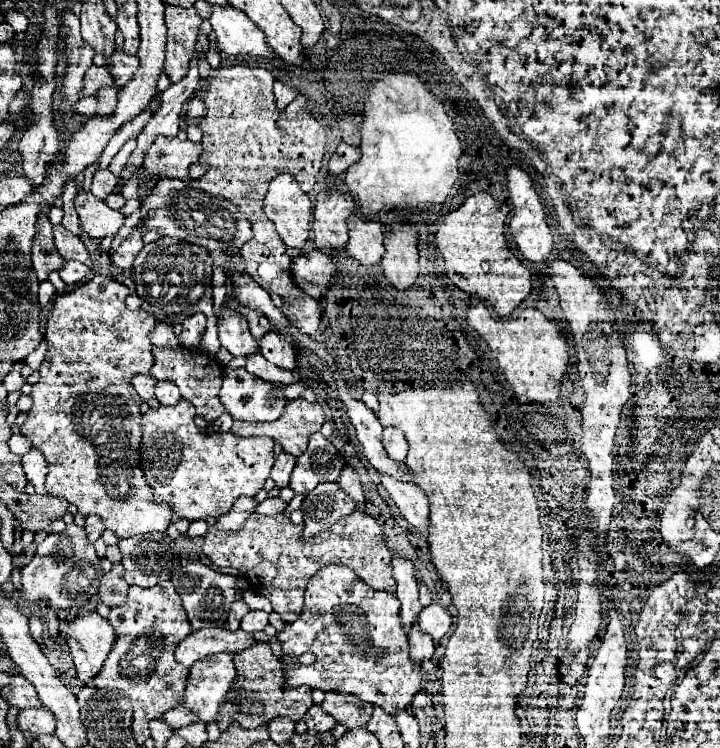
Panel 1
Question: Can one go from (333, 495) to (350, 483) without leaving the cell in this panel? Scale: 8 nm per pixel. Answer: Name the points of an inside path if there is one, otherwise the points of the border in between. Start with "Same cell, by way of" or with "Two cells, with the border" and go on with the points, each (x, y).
Two cells, with the border (338, 482), (340, 487), (361, 508)

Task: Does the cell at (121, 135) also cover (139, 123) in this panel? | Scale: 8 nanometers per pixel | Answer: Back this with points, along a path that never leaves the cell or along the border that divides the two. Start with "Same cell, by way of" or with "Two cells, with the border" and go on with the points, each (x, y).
Same cell, by way of (130, 129)

